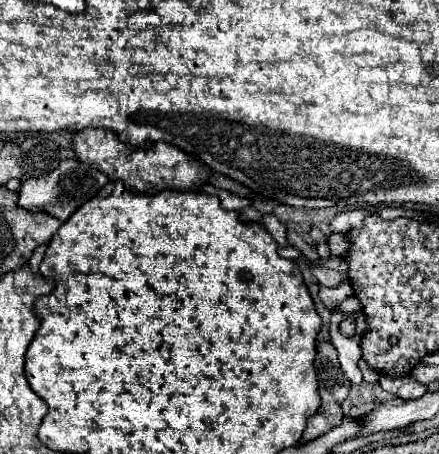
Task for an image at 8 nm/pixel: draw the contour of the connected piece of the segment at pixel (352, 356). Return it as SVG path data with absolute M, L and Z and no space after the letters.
M334 313L331 316L329 331L332 344L336 346L338 360L340 360L340 368L344 372L344 376L352 384L360 384L362 382L362 372L358 368L358 360L362 358L360 336L352 336L352 338L342 336L339 331L339 324L342 320L342 314Z

